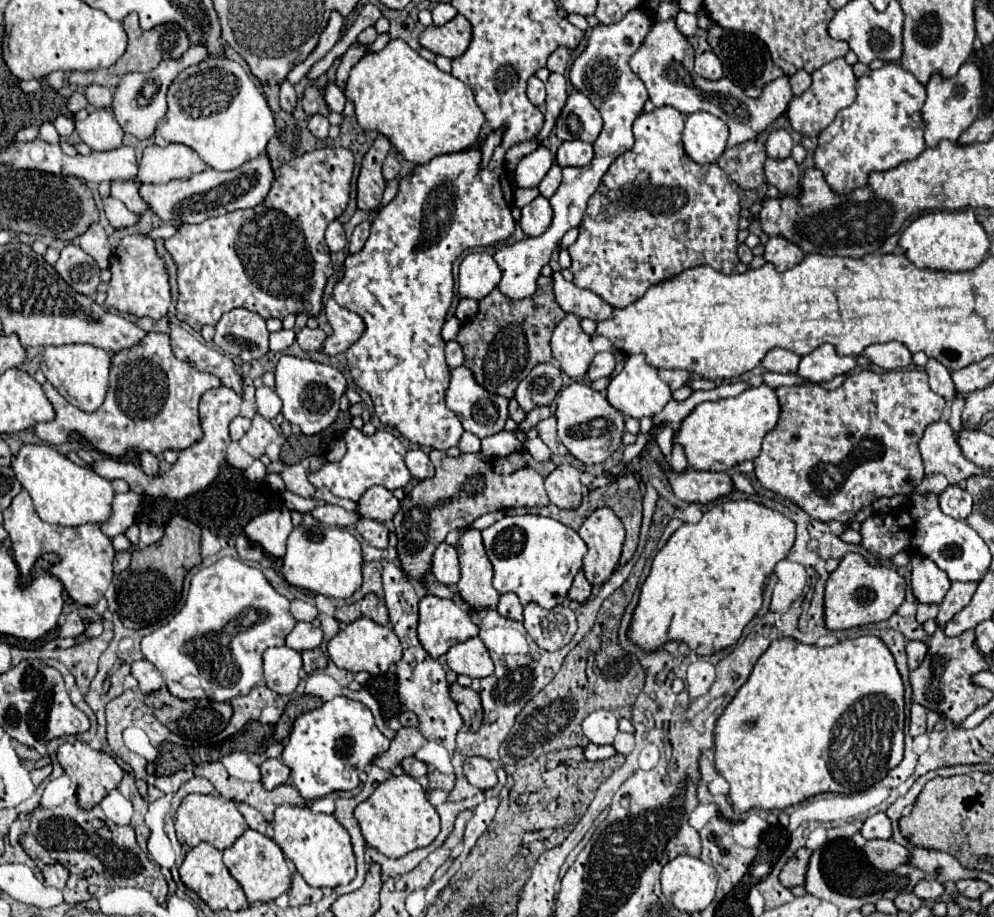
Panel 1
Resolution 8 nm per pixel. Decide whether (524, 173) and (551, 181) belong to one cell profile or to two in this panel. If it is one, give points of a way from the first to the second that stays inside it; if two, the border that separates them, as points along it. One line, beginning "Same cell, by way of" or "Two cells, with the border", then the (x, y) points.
Two cells, with the border (537, 187), (552, 167), (552, 164), (555, 163)

